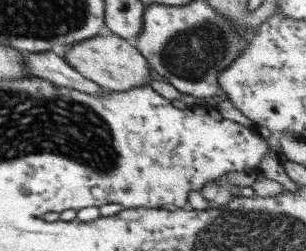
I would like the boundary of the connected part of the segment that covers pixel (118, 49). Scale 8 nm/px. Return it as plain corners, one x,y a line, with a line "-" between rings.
100,34
75,45
69,45
69,48
63,60
69,63
71,68
75,68
81,76
85,76
87,80
95,82
107,91
123,92
135,86
151,84
153,69
131,41
117,35

